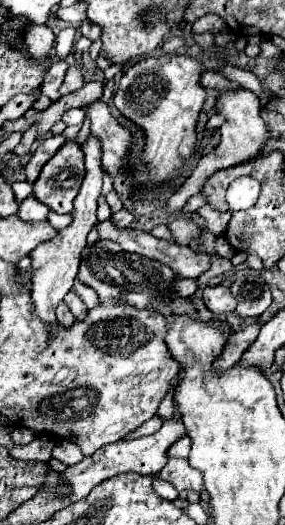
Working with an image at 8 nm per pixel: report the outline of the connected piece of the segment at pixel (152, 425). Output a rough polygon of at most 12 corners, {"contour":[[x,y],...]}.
{"contour":[[158,416],[144,422],[134,432],[126,434],[128,440],[154,434],[162,420]]}

